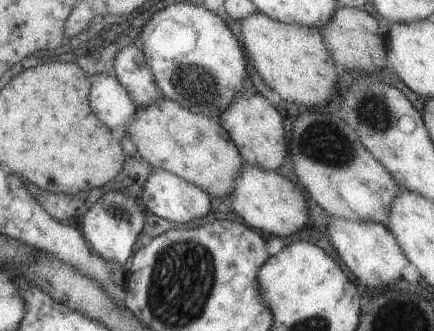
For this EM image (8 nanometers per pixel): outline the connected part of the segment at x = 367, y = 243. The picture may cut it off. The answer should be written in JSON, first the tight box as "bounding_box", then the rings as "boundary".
{"bounding_box":[328,217,410,288],"boundary":[[[330,217],[328,236],[330,236],[330,242],[336,248],[340,260],[358,280],[358,284],[364,288],[378,288],[378,286],[384,288],[388,284],[402,280],[400,270],[410,264],[394,235],[383,224]]]}

